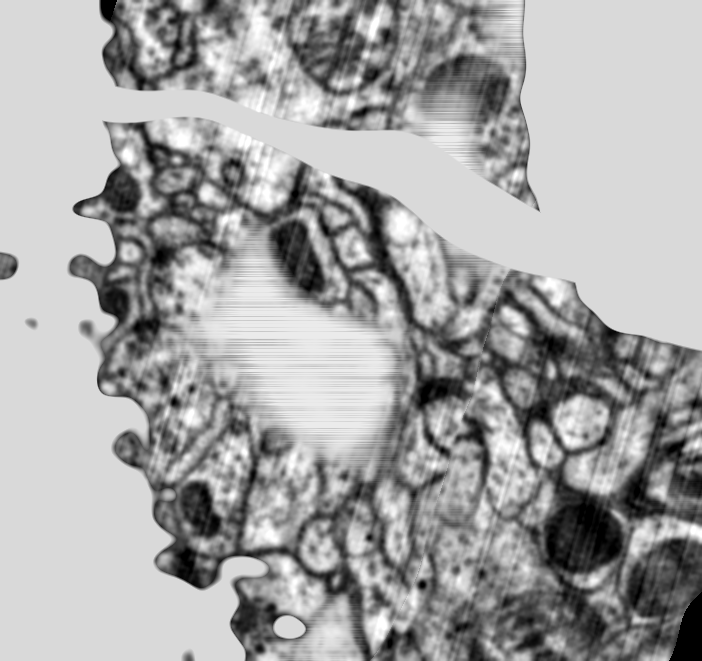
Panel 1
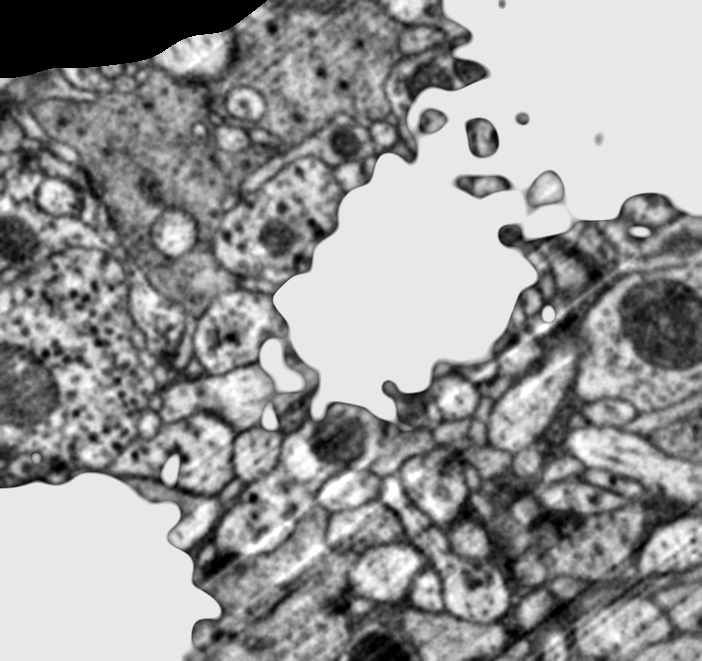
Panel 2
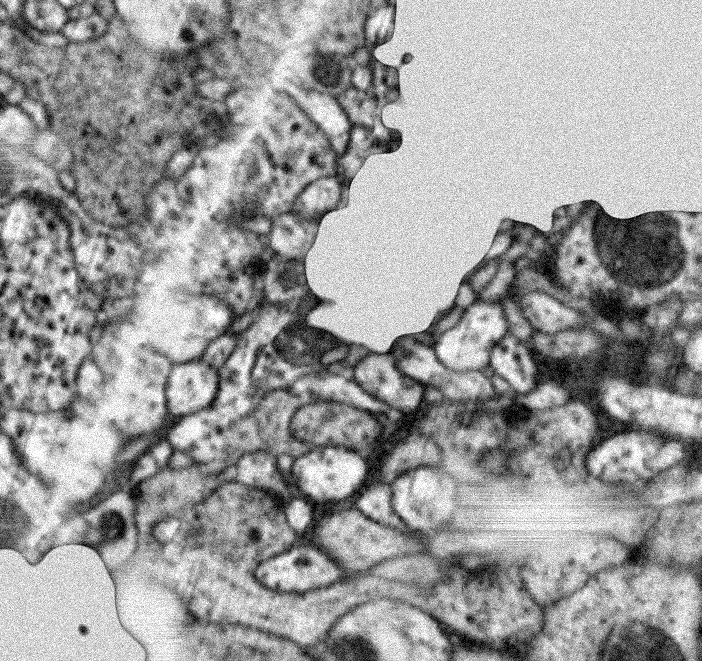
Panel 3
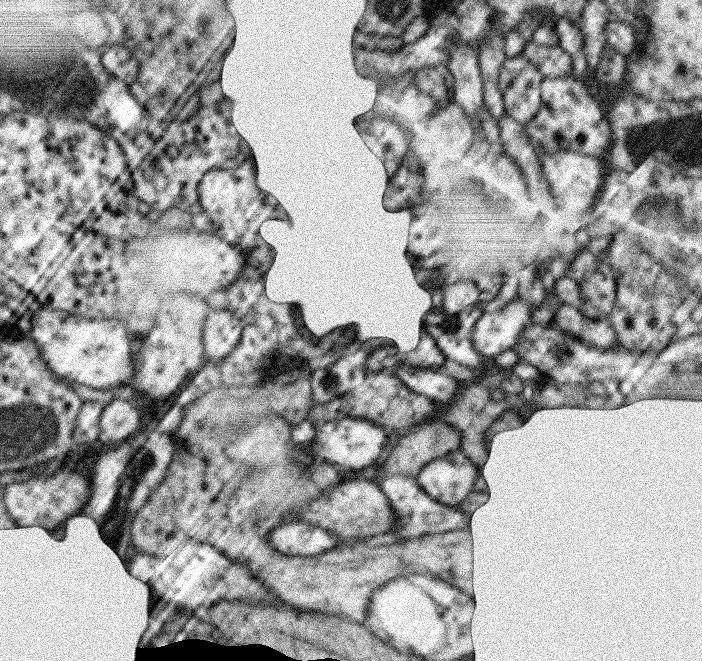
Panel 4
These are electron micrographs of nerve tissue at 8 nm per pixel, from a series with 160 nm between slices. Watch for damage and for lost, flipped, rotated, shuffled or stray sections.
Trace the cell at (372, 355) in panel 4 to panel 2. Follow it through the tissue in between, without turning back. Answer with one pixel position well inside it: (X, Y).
(435, 483)

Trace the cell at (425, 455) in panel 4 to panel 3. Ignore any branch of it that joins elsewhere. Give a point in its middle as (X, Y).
(416, 450)

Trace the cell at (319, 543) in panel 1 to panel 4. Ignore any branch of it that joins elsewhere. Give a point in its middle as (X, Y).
(223, 331)

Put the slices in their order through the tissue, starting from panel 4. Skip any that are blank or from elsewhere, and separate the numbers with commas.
4, 3, 2, 1

